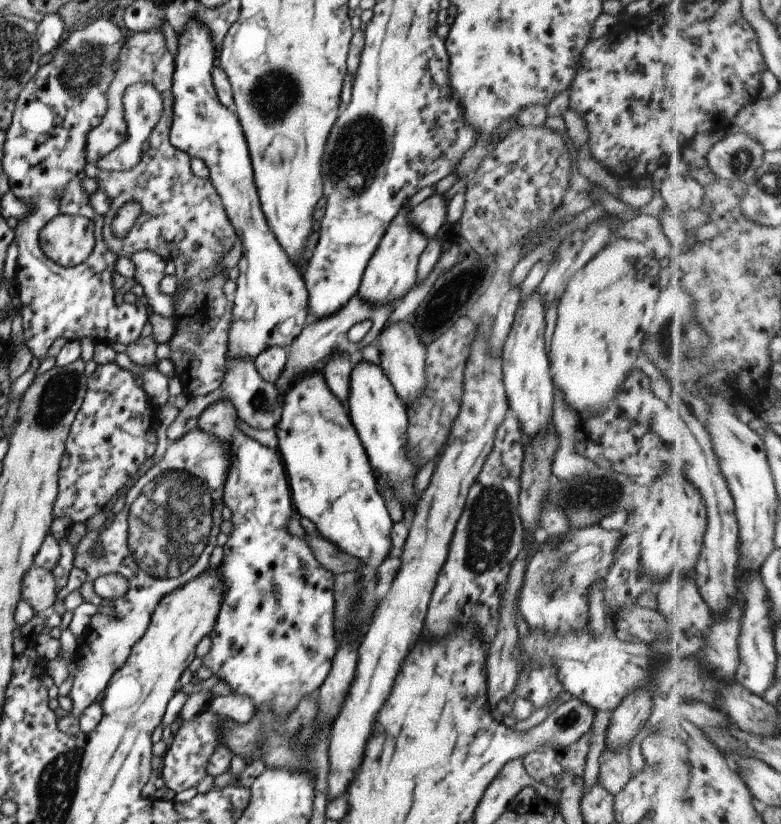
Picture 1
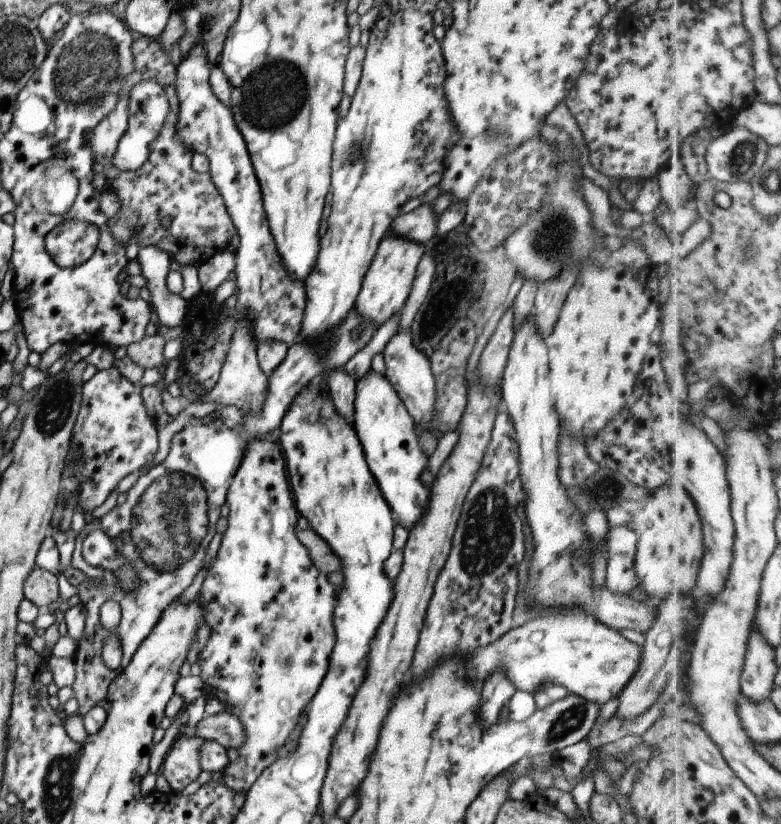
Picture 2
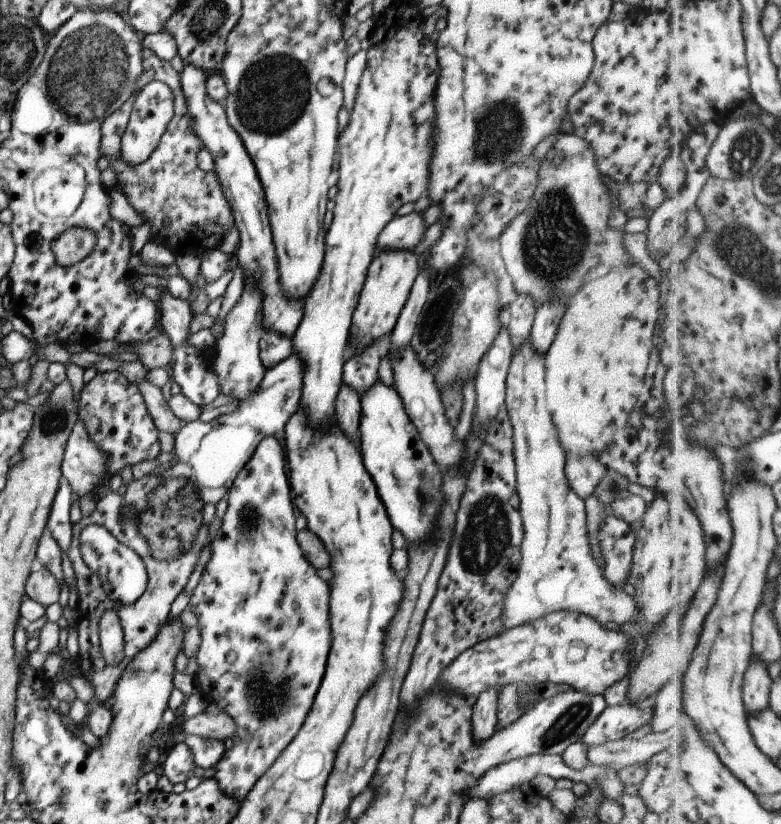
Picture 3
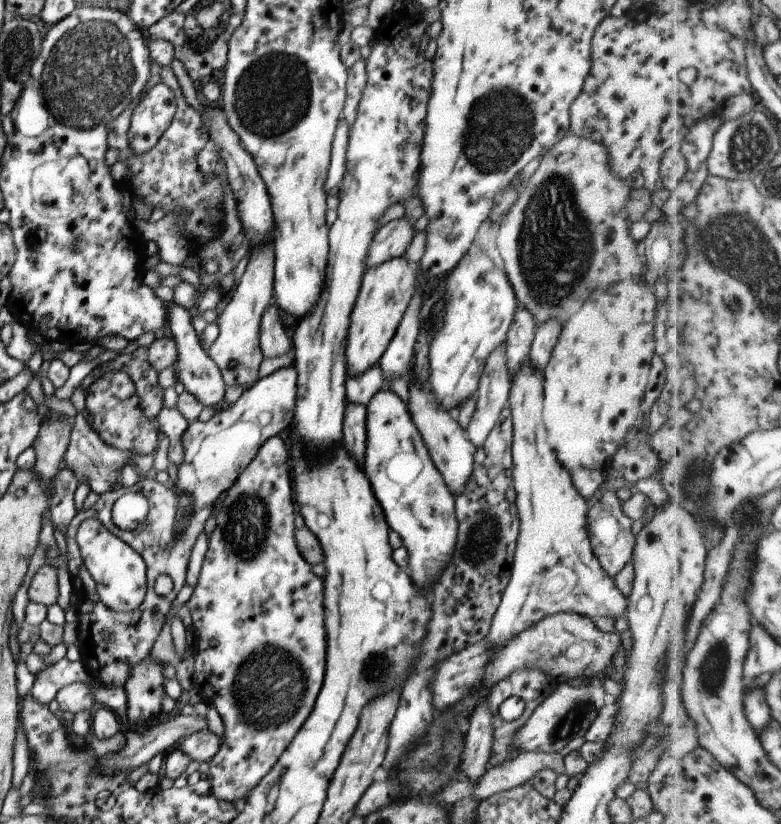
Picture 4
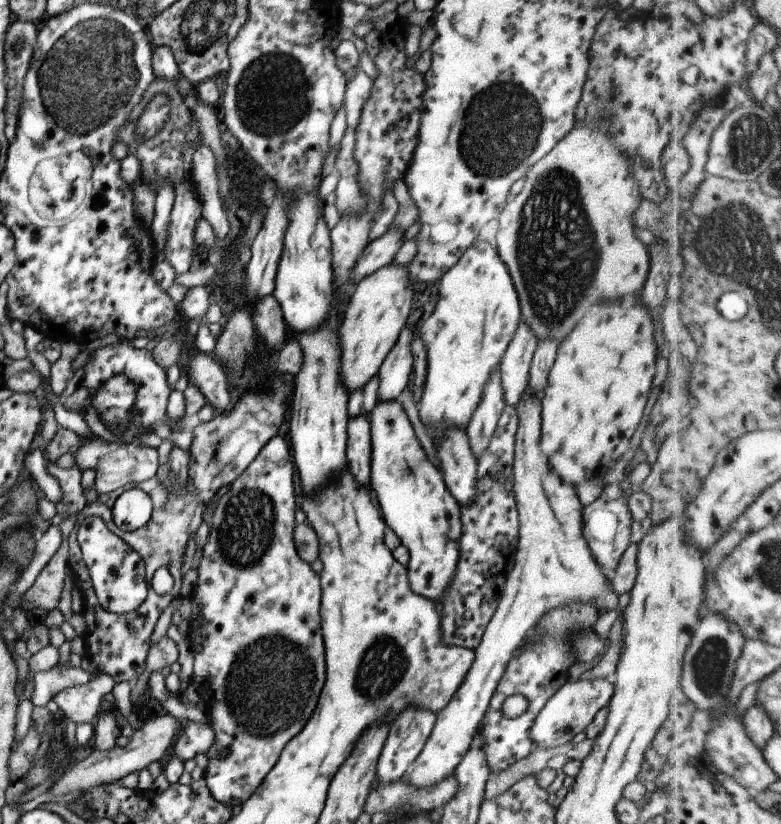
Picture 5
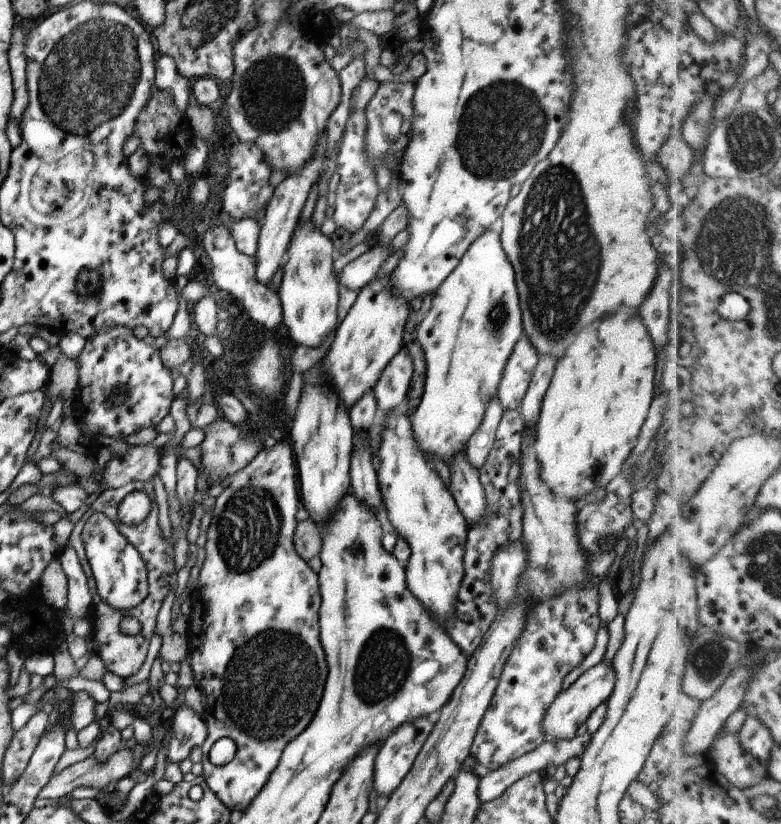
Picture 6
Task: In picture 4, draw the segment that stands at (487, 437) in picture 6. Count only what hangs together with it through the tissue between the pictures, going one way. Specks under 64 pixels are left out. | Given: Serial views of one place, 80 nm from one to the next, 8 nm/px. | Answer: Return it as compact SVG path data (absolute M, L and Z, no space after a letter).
M503 342L499 343L484 360L483 370L474 392L477 400L464 434L475 448L483 444L498 414L507 406L509 387L506 348Z

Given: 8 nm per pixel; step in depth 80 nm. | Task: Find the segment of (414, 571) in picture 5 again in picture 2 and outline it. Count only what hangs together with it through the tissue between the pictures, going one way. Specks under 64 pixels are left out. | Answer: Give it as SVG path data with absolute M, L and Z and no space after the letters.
M371 369L354 381L354 403L351 424L359 436L369 472L375 476L381 496L389 504L393 518L409 530L427 508L429 485L419 481L426 469L427 456L419 448L414 422L405 410L401 399L384 375Z

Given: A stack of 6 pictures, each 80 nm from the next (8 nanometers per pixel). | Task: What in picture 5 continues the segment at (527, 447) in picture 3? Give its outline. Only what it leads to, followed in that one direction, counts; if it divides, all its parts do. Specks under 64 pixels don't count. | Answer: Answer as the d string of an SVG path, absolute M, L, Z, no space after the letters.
M529 388L520 394L515 406L518 423L514 434L514 457L512 460L513 481L512 491L516 511L518 512L518 543L514 552L513 562L507 572L506 581L502 588L495 610L486 624L479 644L474 648L474 657L465 680L461 682L459 690L451 698L451 702L435 714L435 720L429 740L415 758L413 772L404 777L409 784L423 788L437 784L446 776L452 774L460 756L467 750L472 736L475 734L490 702L491 695L499 682L500 676L506 670L507 661L514 656L515 650L522 644L527 632L531 632L543 613L557 607L564 607L571 603L583 603L604 614L617 608L617 595L613 593L610 582L599 569L600 566L591 556L583 536L582 504L577 498L575 488L564 483L549 467L546 456L540 450L540 395L532 393Z

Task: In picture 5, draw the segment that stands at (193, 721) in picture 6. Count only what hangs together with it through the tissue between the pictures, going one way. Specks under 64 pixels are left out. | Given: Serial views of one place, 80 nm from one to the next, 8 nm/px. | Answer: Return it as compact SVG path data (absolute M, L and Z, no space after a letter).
M185 720L172 744L173 755L184 762L196 754L204 754L214 743L214 734L208 724Z

